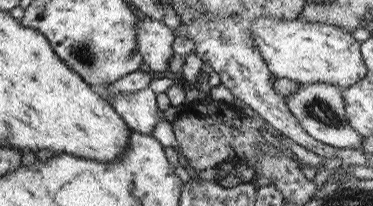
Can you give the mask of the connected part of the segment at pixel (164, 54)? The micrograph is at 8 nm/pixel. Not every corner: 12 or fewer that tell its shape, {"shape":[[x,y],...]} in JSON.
{"shape":[[150,17],[136,21],[143,62],[166,73],[174,30]]}

